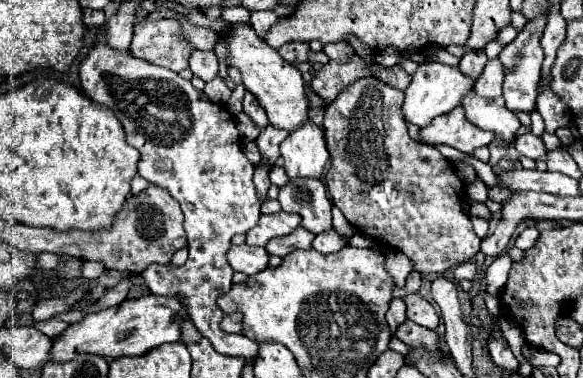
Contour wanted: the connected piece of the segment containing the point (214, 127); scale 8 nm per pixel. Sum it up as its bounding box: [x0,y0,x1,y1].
[78,27,262,359]

